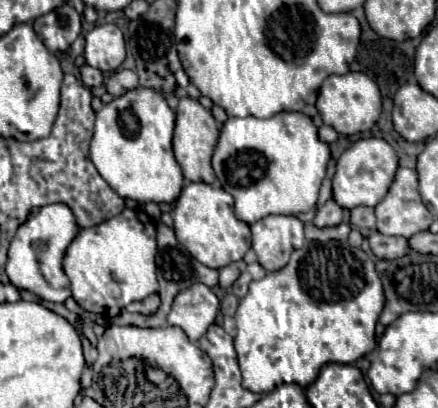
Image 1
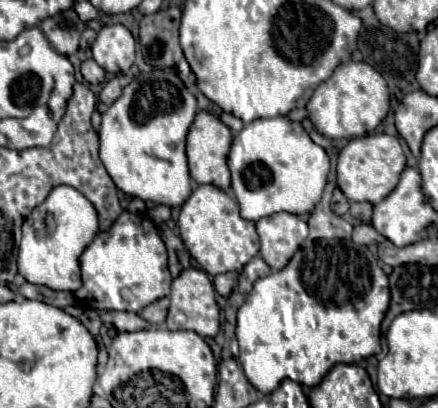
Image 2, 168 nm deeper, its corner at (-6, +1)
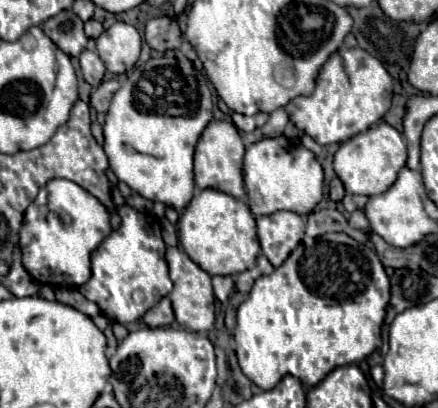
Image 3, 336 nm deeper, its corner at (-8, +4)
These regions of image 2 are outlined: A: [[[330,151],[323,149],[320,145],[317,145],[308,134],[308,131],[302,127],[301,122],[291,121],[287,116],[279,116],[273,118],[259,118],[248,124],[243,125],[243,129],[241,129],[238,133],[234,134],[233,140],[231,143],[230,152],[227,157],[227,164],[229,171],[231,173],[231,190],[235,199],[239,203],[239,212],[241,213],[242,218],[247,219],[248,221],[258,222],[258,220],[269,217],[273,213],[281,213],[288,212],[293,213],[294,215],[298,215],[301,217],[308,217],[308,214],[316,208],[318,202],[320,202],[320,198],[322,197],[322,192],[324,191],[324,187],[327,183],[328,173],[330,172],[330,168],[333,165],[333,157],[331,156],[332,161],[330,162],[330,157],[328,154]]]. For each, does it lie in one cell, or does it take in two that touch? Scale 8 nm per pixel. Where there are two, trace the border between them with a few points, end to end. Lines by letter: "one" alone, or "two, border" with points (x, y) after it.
A: one

